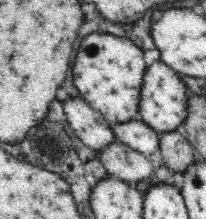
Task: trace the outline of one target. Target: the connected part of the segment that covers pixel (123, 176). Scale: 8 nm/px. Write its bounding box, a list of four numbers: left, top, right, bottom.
[97,141,155,184]

